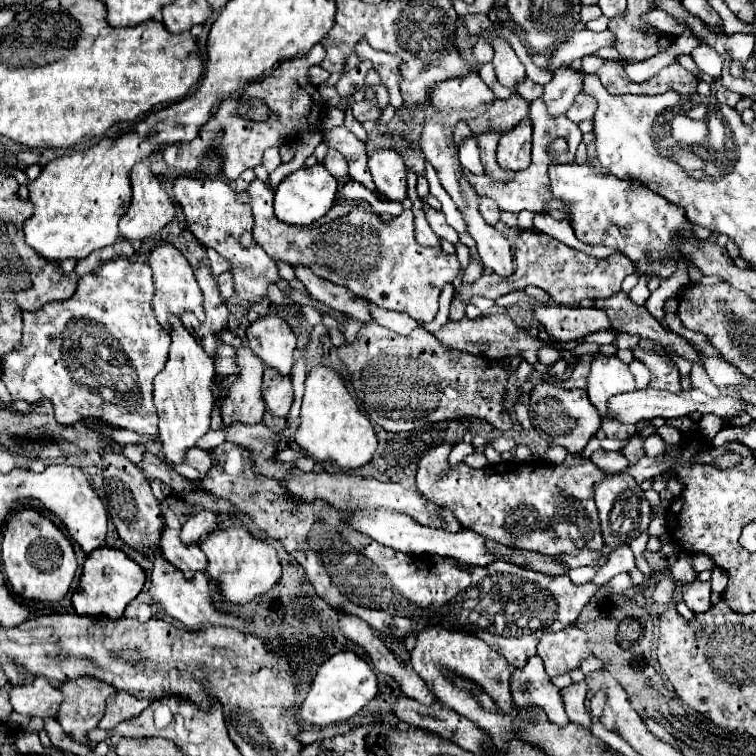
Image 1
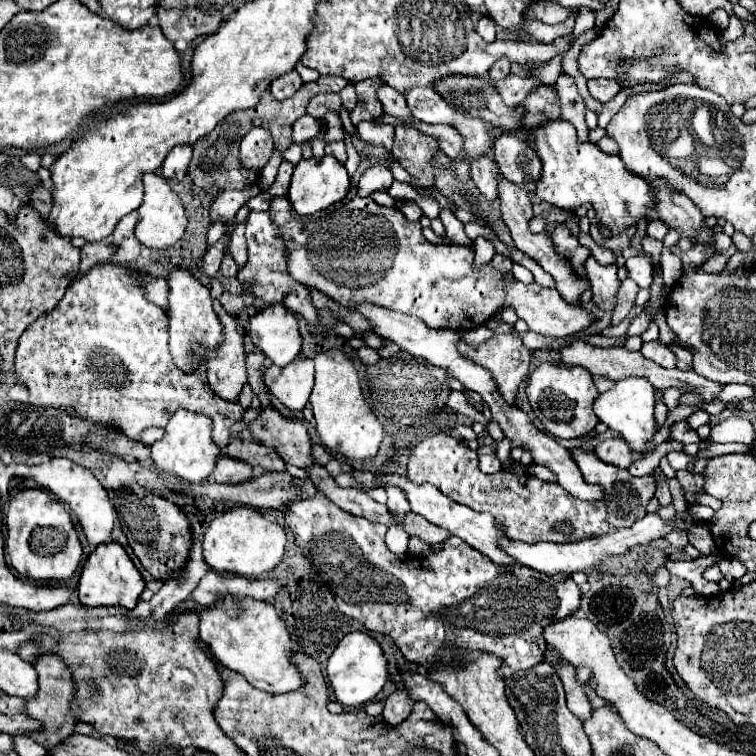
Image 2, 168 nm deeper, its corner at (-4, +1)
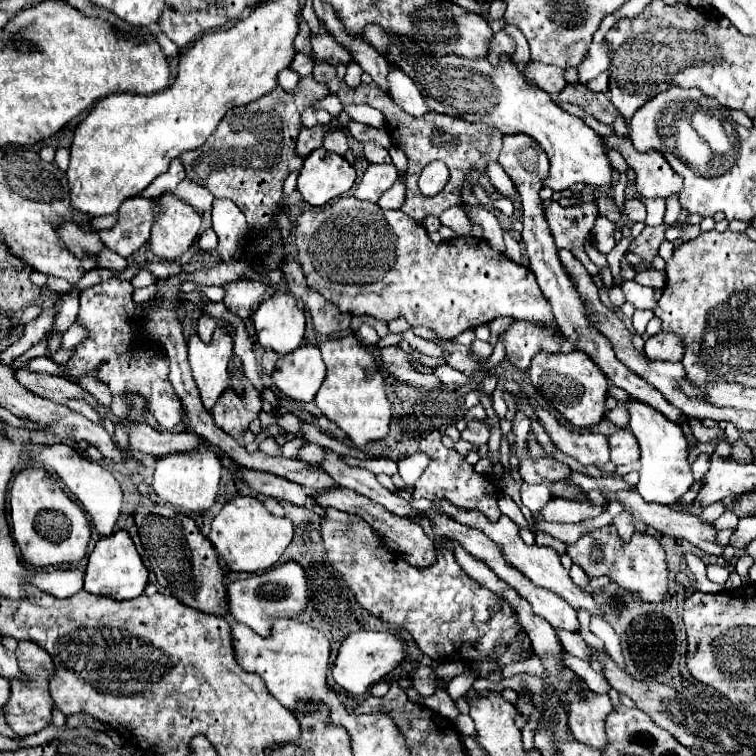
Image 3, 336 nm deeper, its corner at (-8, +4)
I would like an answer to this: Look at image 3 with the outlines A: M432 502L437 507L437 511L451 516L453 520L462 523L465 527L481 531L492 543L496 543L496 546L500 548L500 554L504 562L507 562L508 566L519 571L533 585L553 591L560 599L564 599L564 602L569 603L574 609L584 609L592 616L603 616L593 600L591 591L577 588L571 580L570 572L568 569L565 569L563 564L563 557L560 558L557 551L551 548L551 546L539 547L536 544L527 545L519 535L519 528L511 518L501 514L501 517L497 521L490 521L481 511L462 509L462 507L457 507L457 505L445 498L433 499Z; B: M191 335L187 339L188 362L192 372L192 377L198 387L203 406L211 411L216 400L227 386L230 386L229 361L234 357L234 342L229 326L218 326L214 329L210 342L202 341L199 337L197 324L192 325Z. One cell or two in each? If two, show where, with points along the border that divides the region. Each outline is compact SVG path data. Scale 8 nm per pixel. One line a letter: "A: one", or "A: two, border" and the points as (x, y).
A: one
B: one

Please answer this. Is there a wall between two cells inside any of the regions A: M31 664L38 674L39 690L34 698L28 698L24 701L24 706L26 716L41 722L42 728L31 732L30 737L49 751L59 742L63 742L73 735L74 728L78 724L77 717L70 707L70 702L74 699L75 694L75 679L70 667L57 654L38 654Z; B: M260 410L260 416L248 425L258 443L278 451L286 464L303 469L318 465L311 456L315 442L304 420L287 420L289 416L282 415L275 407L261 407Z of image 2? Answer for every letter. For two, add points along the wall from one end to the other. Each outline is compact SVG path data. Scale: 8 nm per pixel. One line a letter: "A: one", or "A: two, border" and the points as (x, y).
A: one
B: one

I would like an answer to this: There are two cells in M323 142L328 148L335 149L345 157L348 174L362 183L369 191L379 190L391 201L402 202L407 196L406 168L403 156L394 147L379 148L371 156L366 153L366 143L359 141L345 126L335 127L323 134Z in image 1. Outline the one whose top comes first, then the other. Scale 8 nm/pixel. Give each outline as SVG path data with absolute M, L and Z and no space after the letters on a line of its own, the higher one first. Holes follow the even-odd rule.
M345 126L335 127L323 134L323 142L328 148L335 149L345 157L348 174L362 183L369 191L375 192L370 170L368 170L368 154L366 143L359 141Z
M394 147L379 148L368 156L368 170L375 188L391 201L402 202L408 197L406 168L403 156Z

